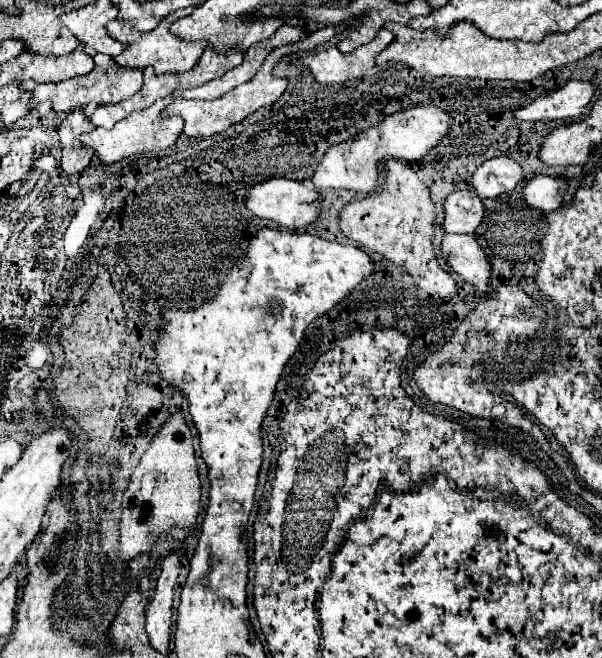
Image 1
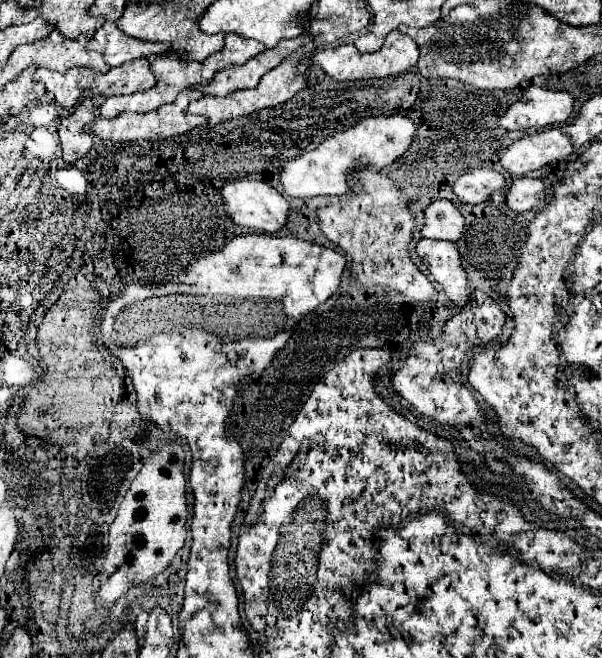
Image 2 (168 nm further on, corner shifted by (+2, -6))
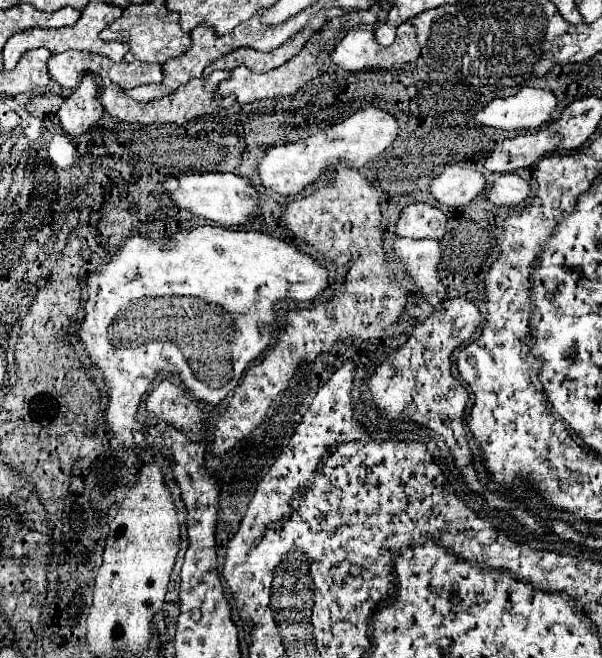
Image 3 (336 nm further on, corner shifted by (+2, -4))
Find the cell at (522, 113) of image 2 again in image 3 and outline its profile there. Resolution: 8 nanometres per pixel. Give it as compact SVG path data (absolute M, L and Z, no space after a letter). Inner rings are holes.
M522 87L516 95L506 99L492 99L482 111L474 115L476 123L516 131L516 129L538 129L542 123L552 119L558 99L552 91Z

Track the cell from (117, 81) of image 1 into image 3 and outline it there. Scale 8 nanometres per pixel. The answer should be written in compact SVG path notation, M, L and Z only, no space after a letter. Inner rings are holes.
M132 61L132 63L110 63L108 77L112 83L120 85L122 89L134 89L146 83L160 83L162 81L162 65Z

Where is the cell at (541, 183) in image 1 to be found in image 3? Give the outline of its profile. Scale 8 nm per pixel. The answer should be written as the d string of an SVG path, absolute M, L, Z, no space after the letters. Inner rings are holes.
M506 173L500 175L492 185L488 185L486 189L486 201L494 203L494 205L504 205L504 207L514 207L518 203L522 203L530 193L530 185L514 173Z

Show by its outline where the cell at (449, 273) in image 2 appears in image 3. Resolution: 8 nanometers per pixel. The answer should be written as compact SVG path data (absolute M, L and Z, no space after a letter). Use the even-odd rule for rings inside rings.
M398 239L394 243L396 257L404 263L404 273L410 275L418 291L434 307L442 305L446 289L436 273L440 261L440 247L434 239Z

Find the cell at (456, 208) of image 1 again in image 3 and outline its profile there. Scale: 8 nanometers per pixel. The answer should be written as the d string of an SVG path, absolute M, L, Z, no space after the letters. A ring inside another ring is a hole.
M412 203L402 209L394 233L410 239L442 239L446 233L446 215L426 203Z

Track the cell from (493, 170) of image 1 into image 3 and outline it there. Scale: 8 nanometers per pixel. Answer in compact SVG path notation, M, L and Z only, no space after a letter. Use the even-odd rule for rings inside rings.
M446 167L432 183L430 193L434 199L448 207L468 205L476 195L484 193L486 177L480 171L464 167Z

